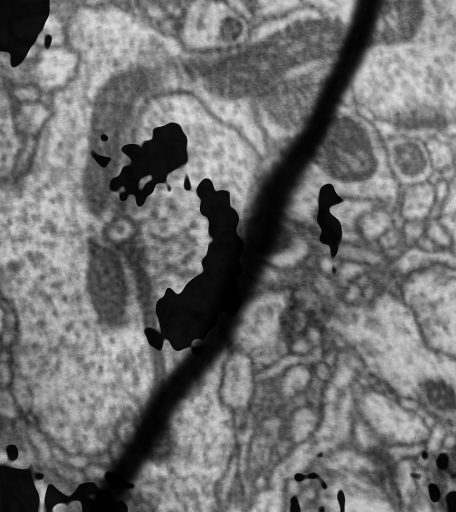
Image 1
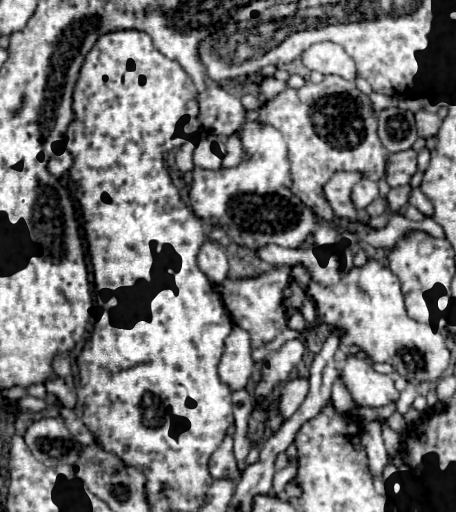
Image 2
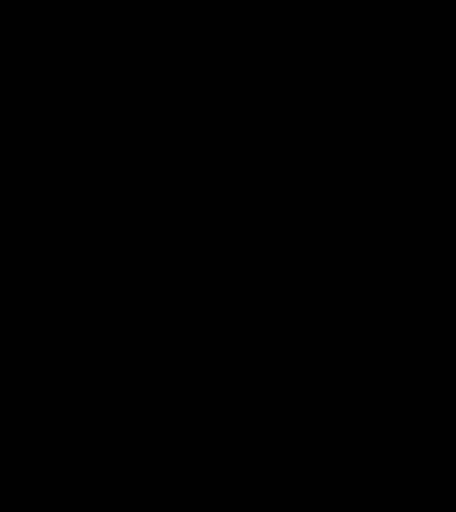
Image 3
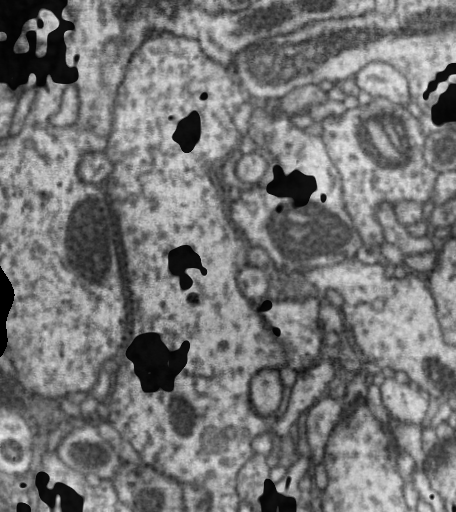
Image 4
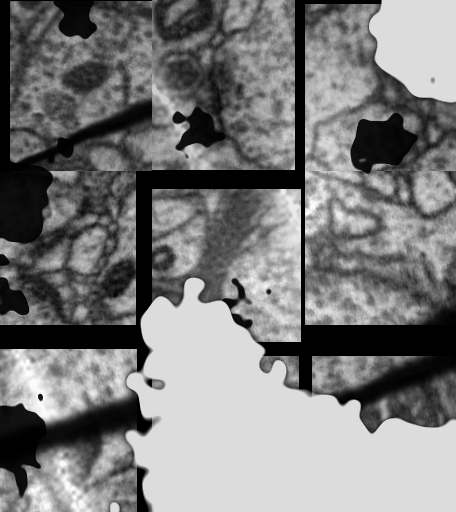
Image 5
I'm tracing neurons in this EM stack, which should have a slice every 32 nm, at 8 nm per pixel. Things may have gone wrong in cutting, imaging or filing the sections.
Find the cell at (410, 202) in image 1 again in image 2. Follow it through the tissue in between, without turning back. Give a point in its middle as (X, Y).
(402, 165)

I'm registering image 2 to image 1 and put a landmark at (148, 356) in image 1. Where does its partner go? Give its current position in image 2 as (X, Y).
(86, 289)

